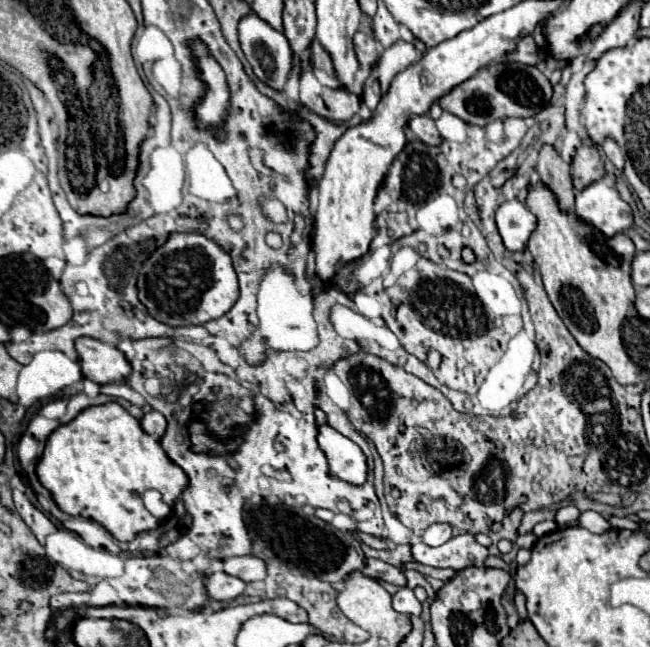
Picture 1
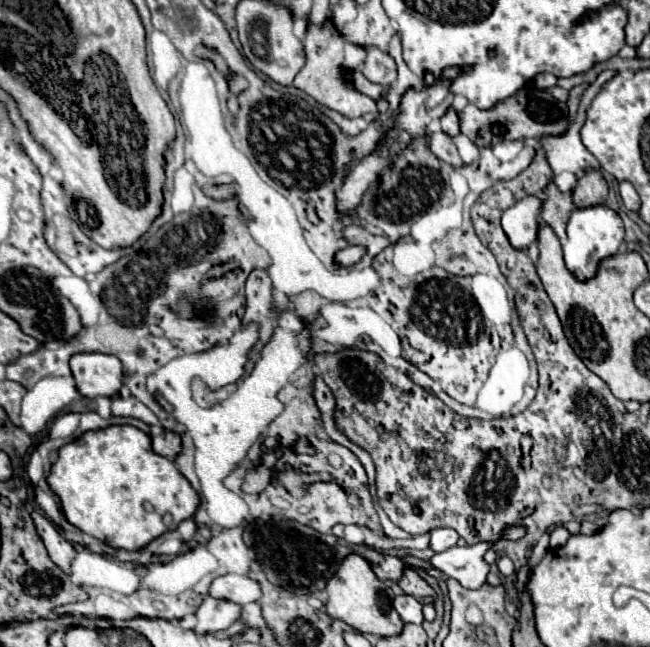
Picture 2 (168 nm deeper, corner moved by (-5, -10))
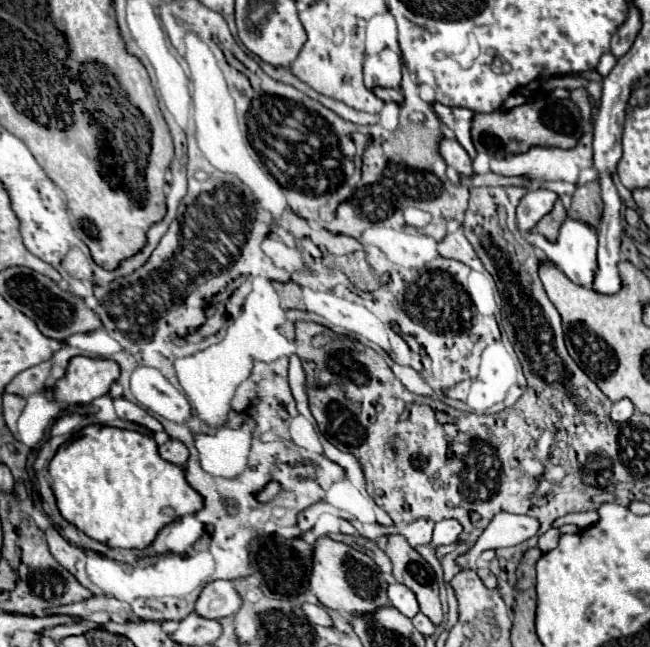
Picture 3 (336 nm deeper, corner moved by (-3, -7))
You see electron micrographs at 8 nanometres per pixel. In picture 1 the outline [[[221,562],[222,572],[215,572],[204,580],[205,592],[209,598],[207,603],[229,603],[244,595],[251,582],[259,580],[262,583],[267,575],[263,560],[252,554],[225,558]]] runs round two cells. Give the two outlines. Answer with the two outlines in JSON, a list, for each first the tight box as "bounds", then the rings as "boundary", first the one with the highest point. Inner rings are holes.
[{"bounds":[221,554,267,586],"boundary":[[[252,554],[225,558],[221,562],[223,563],[222,572],[225,572],[225,575],[243,580],[246,586],[251,585],[251,582],[255,582],[255,580],[262,583],[267,575],[263,560]]]},{"bounds":[205,572,248,603],"boundary":[[[215,572],[205,580],[205,592],[207,592],[207,603],[224,602],[229,603],[238,596],[244,595],[248,586],[243,580],[225,575],[225,572]]]}]

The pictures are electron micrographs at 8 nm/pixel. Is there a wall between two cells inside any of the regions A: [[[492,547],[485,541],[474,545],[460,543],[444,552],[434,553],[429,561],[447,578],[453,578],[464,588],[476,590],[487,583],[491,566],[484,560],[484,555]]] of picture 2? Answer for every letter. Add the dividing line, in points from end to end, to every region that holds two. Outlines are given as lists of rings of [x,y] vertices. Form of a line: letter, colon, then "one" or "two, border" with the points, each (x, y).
A: one

